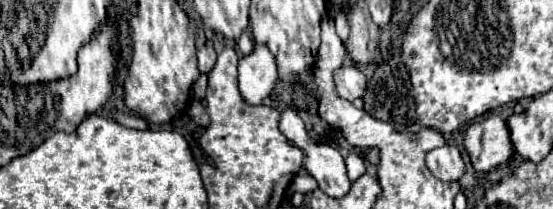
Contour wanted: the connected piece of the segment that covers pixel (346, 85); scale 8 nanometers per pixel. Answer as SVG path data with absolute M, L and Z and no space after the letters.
M351 63L343 65L339 71L335 71L333 79L339 97L343 97L345 101L355 101L357 97L363 97L367 87L367 77L357 65Z

